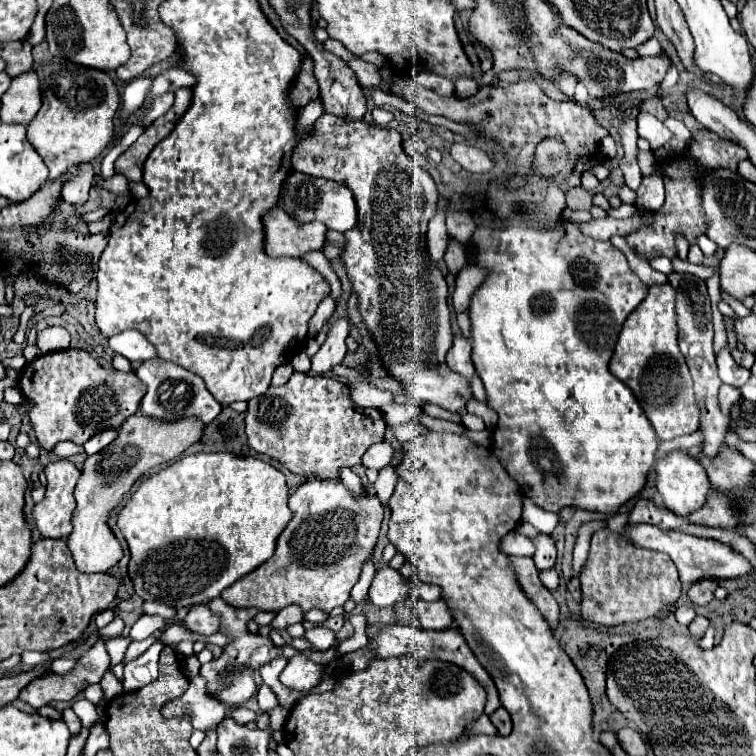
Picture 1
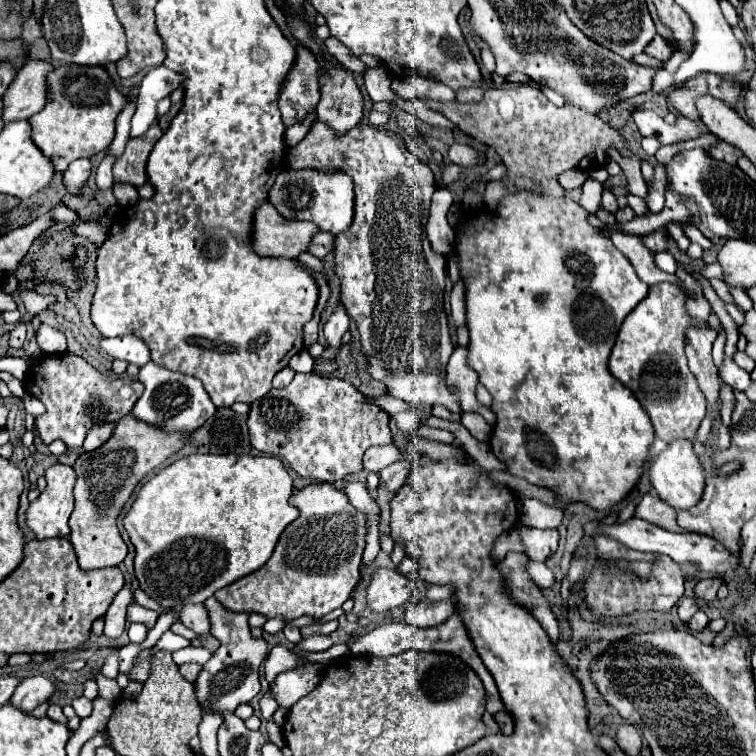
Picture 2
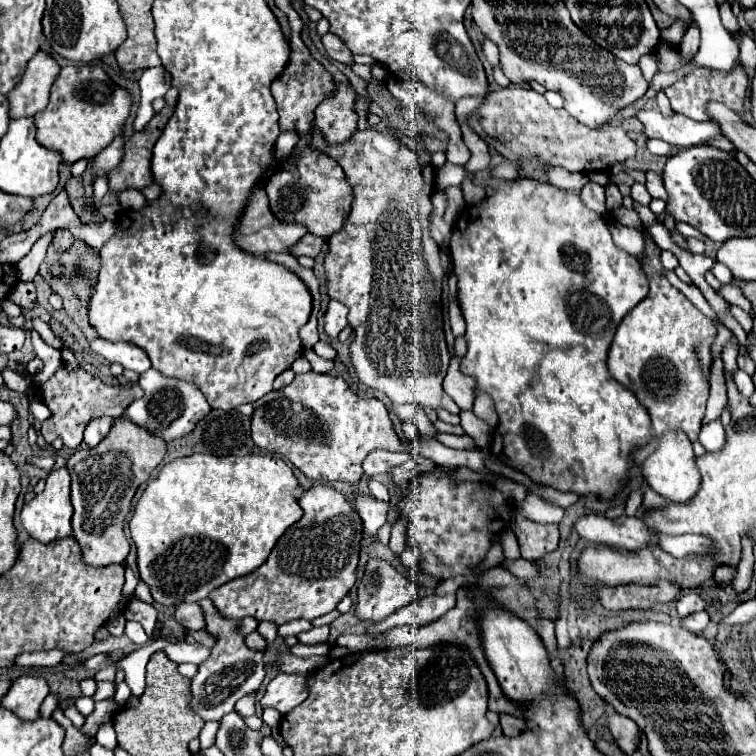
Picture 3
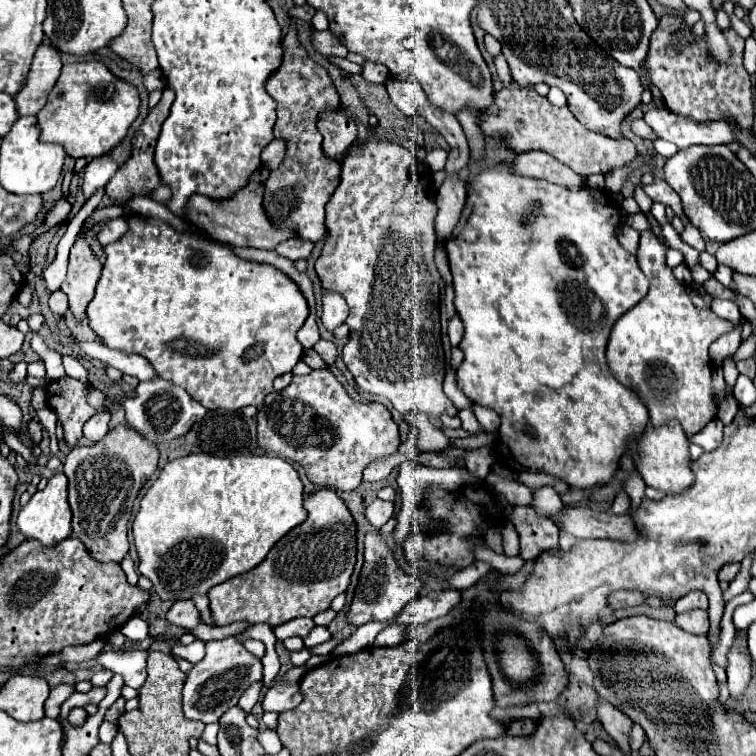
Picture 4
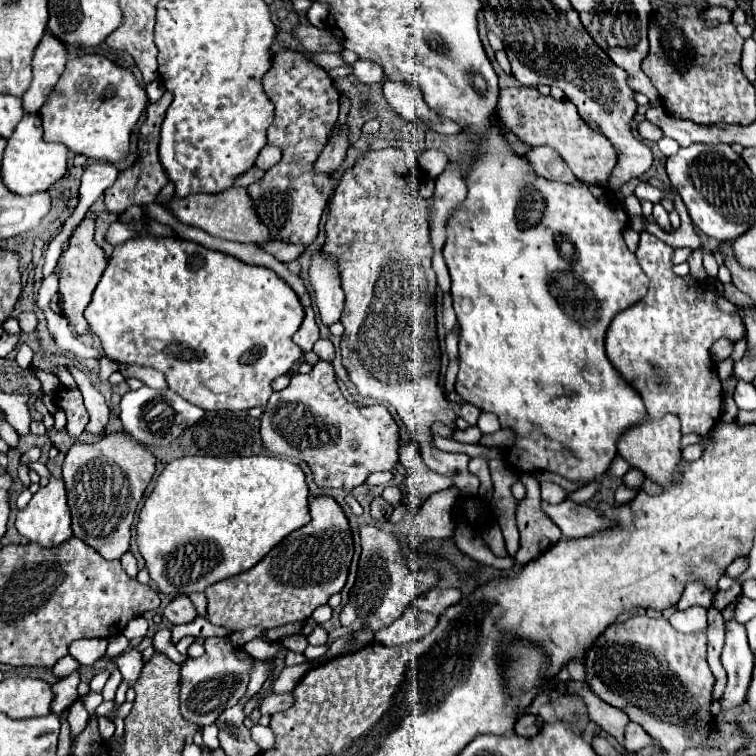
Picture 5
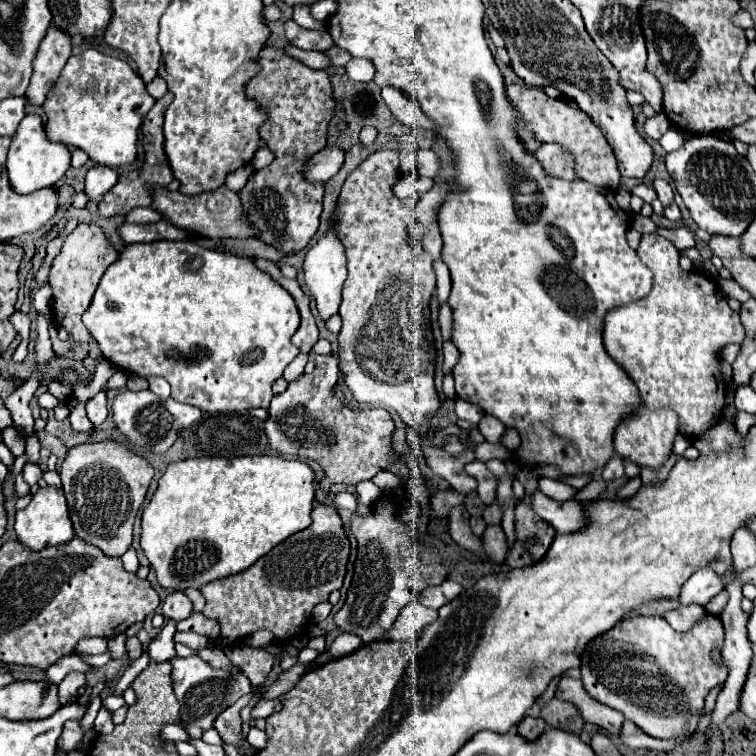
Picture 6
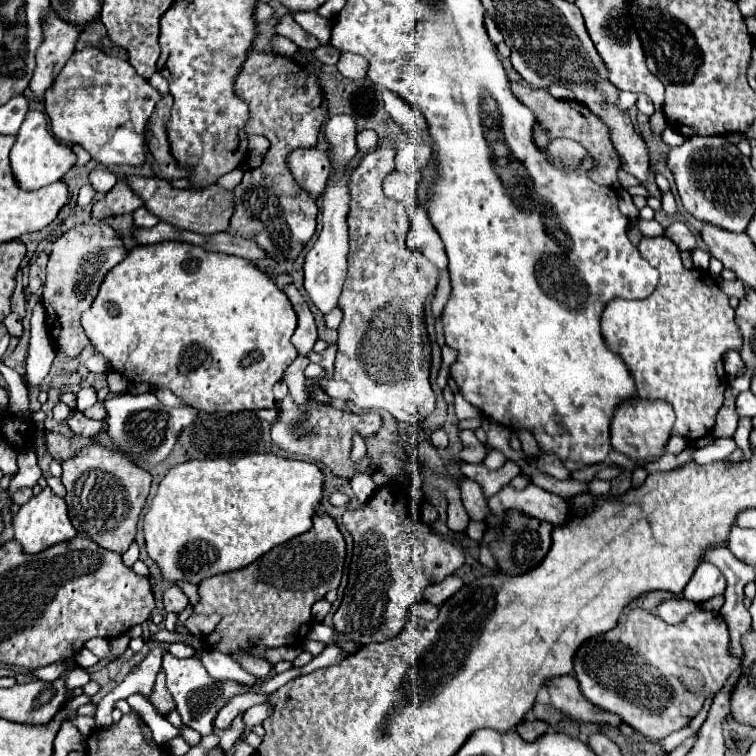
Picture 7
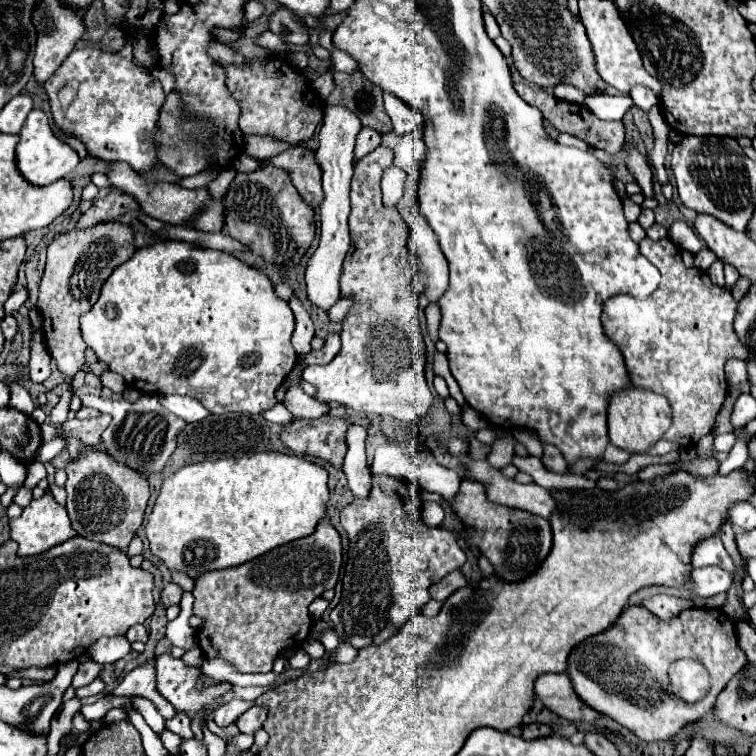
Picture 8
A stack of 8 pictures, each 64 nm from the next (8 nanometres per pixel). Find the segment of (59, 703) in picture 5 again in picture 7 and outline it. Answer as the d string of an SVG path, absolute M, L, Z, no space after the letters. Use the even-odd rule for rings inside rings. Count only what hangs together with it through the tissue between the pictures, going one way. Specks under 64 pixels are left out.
M78 666L76 670L72 670L70 674L68 674L68 692L66 692L66 700L70 698L70 690L74 690L74 688L82 688L84 684L88 684L90 682L90 672L86 670L86 668L82 668L82 666Z

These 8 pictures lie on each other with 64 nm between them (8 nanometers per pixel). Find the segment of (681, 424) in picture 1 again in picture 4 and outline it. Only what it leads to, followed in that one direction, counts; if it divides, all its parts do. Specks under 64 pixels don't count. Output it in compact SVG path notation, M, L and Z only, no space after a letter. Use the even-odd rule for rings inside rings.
M650 230L640 234L638 264L650 280L648 294L626 314L622 314L610 334L606 356L608 366L618 382L632 388L650 412L650 422L660 426L676 418L686 436L700 432L716 418L716 402L712 390L712 364L708 346L736 326L712 312L712 308L694 306L684 284L676 280L666 264L668 244L660 242Z

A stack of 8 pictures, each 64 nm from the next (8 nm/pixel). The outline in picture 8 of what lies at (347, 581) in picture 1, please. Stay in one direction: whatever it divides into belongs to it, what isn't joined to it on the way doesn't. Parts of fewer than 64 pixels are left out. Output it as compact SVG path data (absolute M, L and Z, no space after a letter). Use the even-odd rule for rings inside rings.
M322 518L316 526L316 532L308 538L294 540L290 544L278 546L260 558L254 558L246 564L204 572L194 580L194 616L202 618L204 624L198 630L198 644L206 658L222 658L232 664L238 672L270 672L274 660L282 650L298 648L310 634L312 618L308 620L308 606L324 590L334 588L340 572L340 534L332 528L328 518Z

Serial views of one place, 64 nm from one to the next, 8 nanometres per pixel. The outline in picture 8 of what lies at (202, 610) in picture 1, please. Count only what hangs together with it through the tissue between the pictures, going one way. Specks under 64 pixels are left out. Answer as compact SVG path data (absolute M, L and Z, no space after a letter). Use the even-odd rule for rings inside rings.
M174 582L166 584L164 590L160 592L160 600L164 606L170 606L170 604L180 604L180 598L182 598L182 588Z

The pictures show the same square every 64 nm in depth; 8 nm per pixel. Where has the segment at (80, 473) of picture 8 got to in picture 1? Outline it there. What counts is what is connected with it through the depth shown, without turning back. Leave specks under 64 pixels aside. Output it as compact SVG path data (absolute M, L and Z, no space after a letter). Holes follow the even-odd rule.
M130 416L118 428L118 438L108 444L104 450L86 456L82 464L82 476L76 484L76 510L72 514L72 534L68 536L68 548L74 556L76 568L80 572L108 572L120 562L124 550L108 526L110 512L122 502L134 482L144 476L150 468L170 462L180 456L190 444L200 440L204 424L198 420L178 420L178 422L160 422L148 416Z

